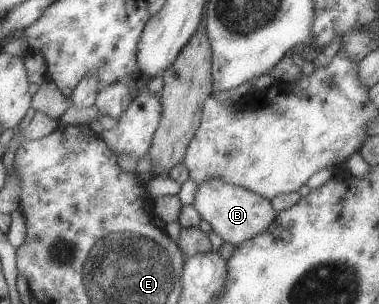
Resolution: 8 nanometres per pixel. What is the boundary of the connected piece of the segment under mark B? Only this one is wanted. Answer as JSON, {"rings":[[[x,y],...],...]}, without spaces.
{"rings":[[[205,179],[198,183],[192,205],[199,213],[200,219],[209,223],[212,231],[219,235],[223,242],[233,246],[261,235],[261,232],[266,231],[273,223],[276,212],[271,207],[270,200],[242,187],[229,185],[223,179]]]}

